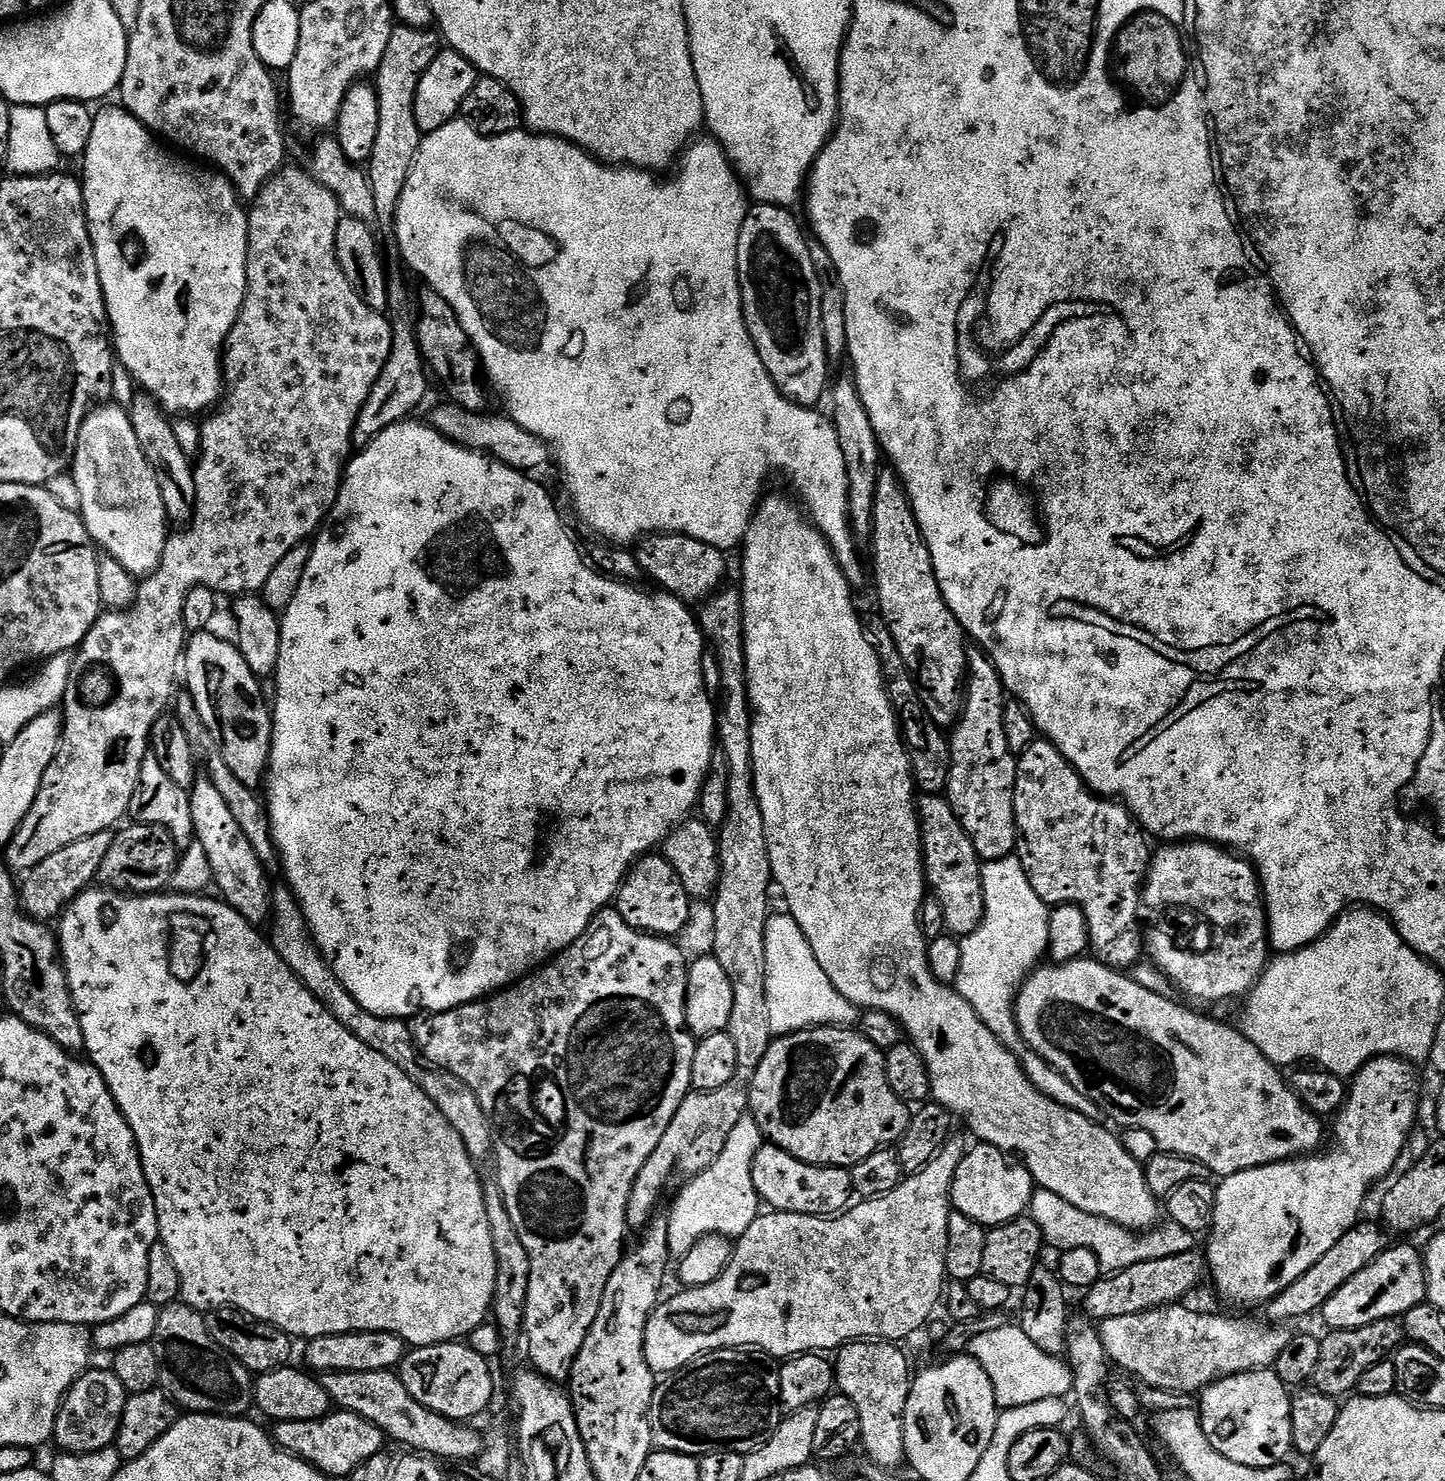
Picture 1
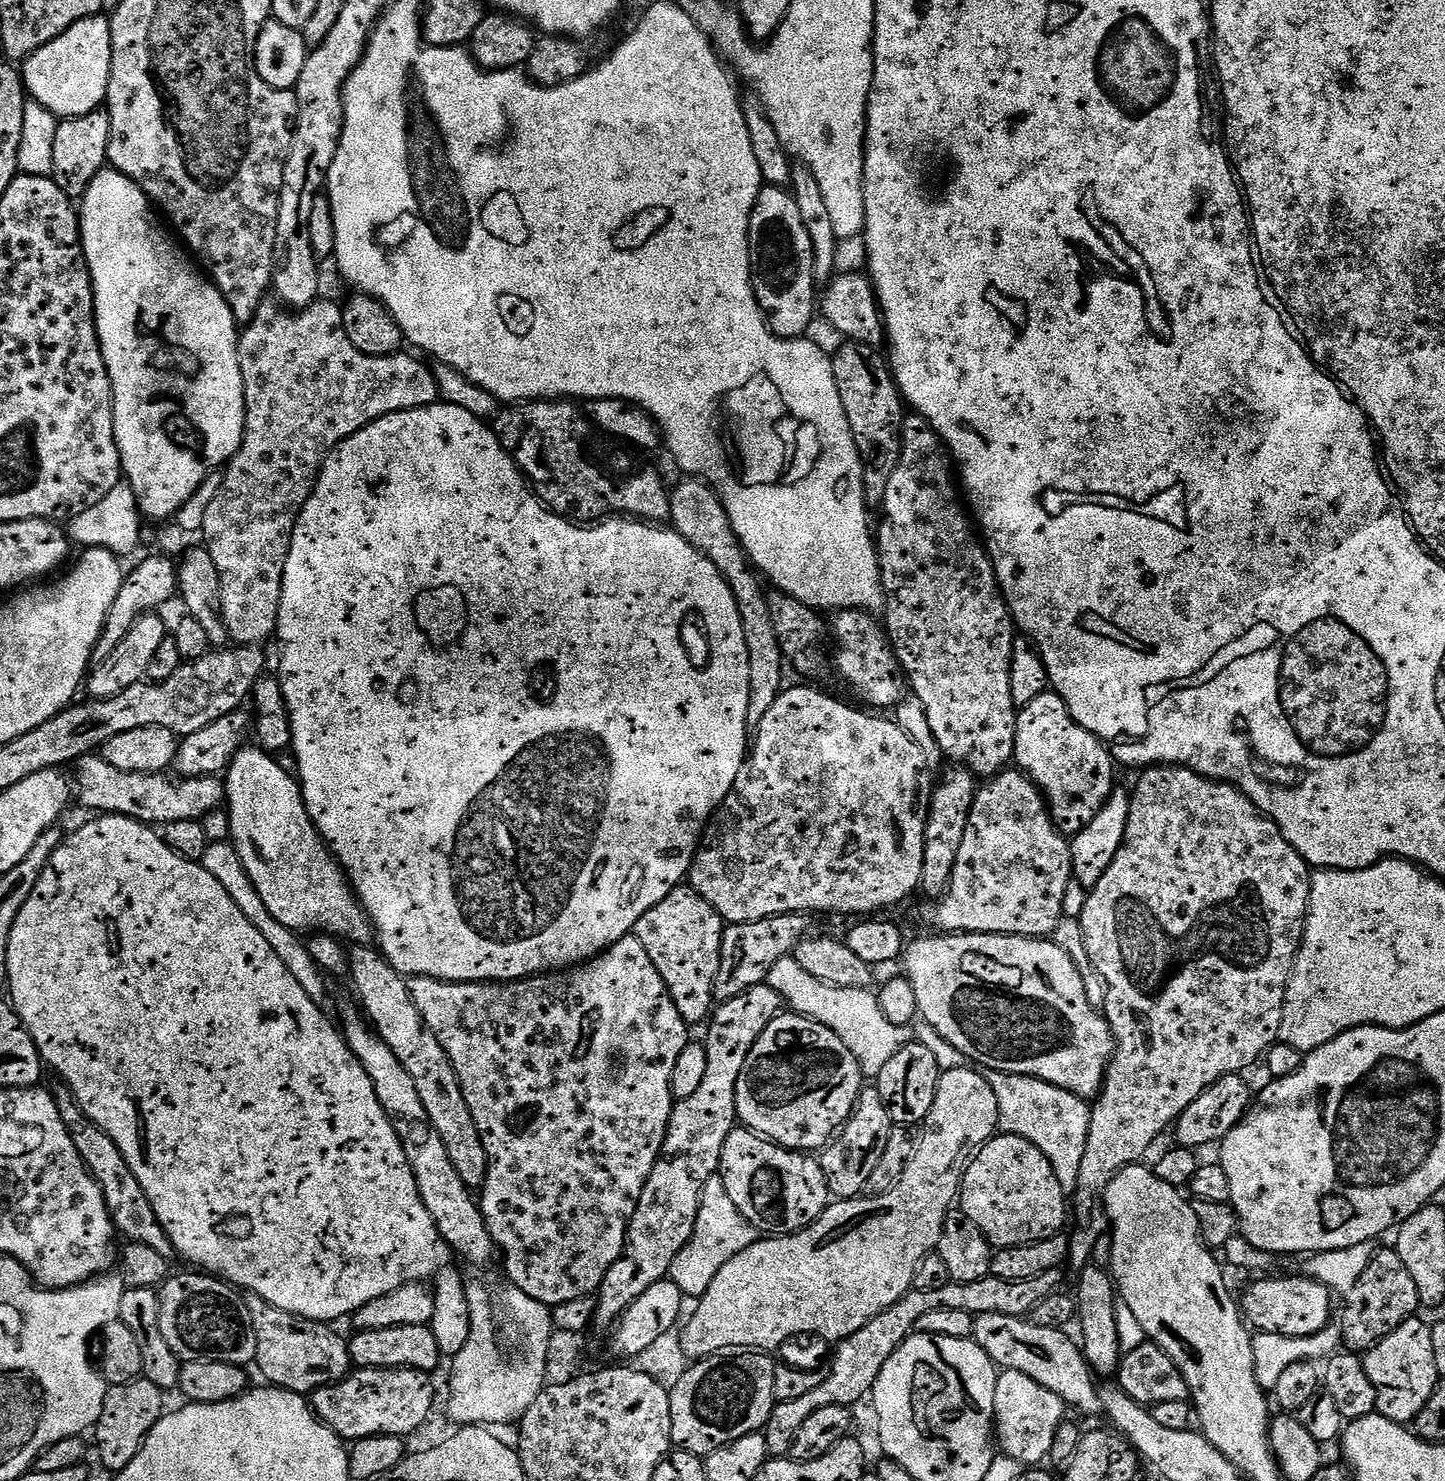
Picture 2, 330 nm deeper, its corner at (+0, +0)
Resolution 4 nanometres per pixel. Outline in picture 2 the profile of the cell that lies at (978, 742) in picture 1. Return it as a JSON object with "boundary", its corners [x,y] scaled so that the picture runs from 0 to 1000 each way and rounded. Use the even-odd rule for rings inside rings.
{"boundary":[[[628,280],[626,282],[626,286],[623,289],[623,309],[619,315],[619,320],[616,320],[616,326],[613,328],[610,345],[612,345],[612,349],[609,351],[609,357],[607,356],[605,359],[606,375],[609,376],[609,395],[612,397],[610,421],[615,427],[615,432],[617,434],[617,438],[621,444],[623,450],[626,452],[630,469],[638,471],[638,477],[641,479],[641,485],[644,488],[644,493],[646,493],[646,498],[649,501],[649,504],[660,517],[669,519],[676,525],[691,524],[701,515],[703,509],[703,482],[704,479],[702,471],[699,471],[699,447],[700,446],[702,419],[700,414],[698,412],[698,407],[695,406],[695,402],[692,400],[692,394],[689,392],[688,382],[684,376],[683,369],[680,367],[679,363],[666,340],[666,335],[663,332],[662,325],[660,323],[660,313],[657,310],[657,306],[653,298],[651,296],[651,294],[645,290],[641,282],[633,280]]]}

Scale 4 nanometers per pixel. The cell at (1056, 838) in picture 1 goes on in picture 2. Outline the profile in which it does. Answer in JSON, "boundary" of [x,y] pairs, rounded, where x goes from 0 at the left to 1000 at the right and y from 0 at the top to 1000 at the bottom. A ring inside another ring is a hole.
{"boundary":[[[727,466],[718,469],[716,474],[704,480],[702,516],[716,528],[731,560],[740,566],[754,558],[757,550],[763,547],[771,531],[771,511],[767,503],[754,496],[754,493],[746,490],[740,479],[738,479],[738,474]]]}

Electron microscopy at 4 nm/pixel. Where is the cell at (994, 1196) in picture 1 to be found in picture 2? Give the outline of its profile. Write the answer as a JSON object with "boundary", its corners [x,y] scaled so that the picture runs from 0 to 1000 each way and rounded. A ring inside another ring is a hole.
{"boundary":[[[690,766],[673,781],[667,791],[667,797],[664,799],[663,816],[669,820],[682,833],[687,843],[691,844],[699,841],[715,840],[727,835],[736,833],[736,823],[740,821],[740,813],[735,801],[732,801],[732,795],[729,795],[729,787],[724,785],[724,779],[718,777],[710,768],[704,768],[697,766]]]}

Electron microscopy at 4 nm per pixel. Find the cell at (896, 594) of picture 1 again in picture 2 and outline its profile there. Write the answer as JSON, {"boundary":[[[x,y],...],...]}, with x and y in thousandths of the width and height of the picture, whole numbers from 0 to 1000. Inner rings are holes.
{"boundary":[[[584,231],[584,233],[574,242],[577,250],[577,258],[580,258],[580,269],[583,269],[583,274],[585,277],[585,282],[588,290],[591,293],[591,298],[595,305],[598,313],[598,337],[601,341],[609,342],[612,340],[613,328],[616,326],[616,320],[619,320],[619,315],[623,309],[623,289],[626,286],[627,273],[624,268],[620,257],[617,255],[615,244],[608,240],[607,236],[602,232]]]}

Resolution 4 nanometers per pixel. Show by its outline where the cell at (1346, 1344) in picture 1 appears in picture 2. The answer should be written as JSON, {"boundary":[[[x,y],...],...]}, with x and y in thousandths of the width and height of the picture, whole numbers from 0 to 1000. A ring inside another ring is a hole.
{"boundary":[[[956,842],[951,847],[948,855],[943,858],[943,863],[937,866],[932,873],[933,881],[927,889],[926,896],[929,910],[936,914],[947,913],[952,907],[956,906],[959,901],[967,898],[970,893],[978,891],[984,881],[981,876],[981,868],[979,868],[979,862],[973,858],[973,852],[966,845],[965,842]]]}

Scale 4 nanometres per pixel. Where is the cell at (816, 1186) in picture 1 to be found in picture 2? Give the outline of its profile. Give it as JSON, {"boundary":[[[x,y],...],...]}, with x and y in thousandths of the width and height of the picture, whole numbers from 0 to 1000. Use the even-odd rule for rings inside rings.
{"boundary":[[[510,760],[507,762],[500,774],[500,782],[497,793],[501,797],[502,806],[505,806],[508,814],[522,829],[529,833],[545,833],[554,832],[560,829],[574,812],[573,799],[567,789],[567,784],[564,780],[552,778],[547,775],[540,775],[533,770],[524,767],[522,764]]]}

